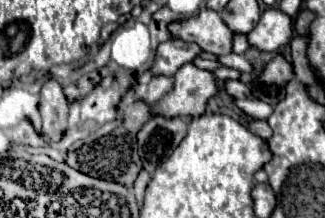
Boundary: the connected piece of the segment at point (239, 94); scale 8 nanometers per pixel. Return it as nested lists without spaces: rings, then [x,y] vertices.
[[[226,80],[224,82],[224,90],[232,98],[246,98],[246,96],[250,96],[250,88],[244,82],[240,82],[240,80]]]

